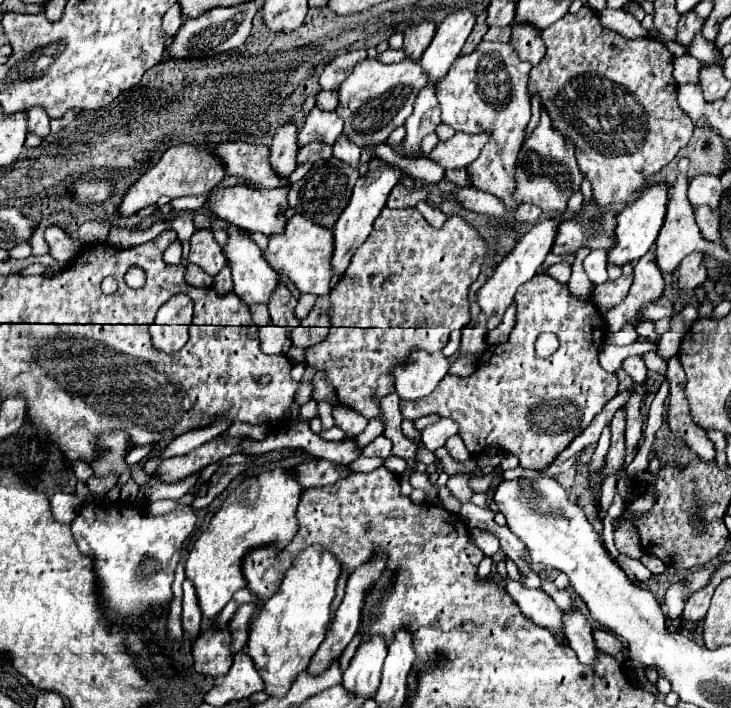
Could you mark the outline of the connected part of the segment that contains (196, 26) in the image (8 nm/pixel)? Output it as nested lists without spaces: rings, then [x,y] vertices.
[[[254,1],[236,5],[236,7],[216,7],[208,9],[208,13],[202,13],[196,19],[186,19],[184,25],[178,29],[176,37],[170,45],[170,57],[172,59],[204,59],[210,55],[218,55],[230,49],[238,49],[250,35],[252,19],[256,15],[258,7]]]

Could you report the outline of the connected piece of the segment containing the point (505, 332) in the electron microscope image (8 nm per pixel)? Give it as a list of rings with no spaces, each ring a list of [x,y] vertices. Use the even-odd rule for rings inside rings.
[[[513,301],[502,318],[502,323],[493,330],[488,331],[486,342],[489,345],[499,345],[508,341],[516,318],[516,302]]]

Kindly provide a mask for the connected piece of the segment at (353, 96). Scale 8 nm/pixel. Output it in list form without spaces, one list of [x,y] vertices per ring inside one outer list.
[[[368,57],[360,65],[356,65],[352,77],[348,77],[338,89],[338,115],[344,119],[344,133],[358,147],[386,143],[388,135],[396,127],[404,125],[404,121],[412,115],[416,93],[420,93],[426,83],[428,73],[424,73],[420,61],[412,61],[406,57],[400,63],[384,65],[378,59]]]

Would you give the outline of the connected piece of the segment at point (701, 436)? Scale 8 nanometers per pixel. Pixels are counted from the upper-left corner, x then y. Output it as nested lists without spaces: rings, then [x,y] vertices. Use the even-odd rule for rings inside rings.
[[[672,357],[668,361],[668,373],[666,373],[668,381],[670,381],[670,403],[668,403],[668,411],[666,411],[666,423],[670,427],[670,431],[680,437],[682,441],[686,441],[686,445],[702,459],[712,461],[714,459],[714,443],[706,437],[706,431],[700,429],[700,425],[696,425],[688,413],[688,401],[684,401],[684,381],[686,381],[686,373],[680,365],[678,357]]]

